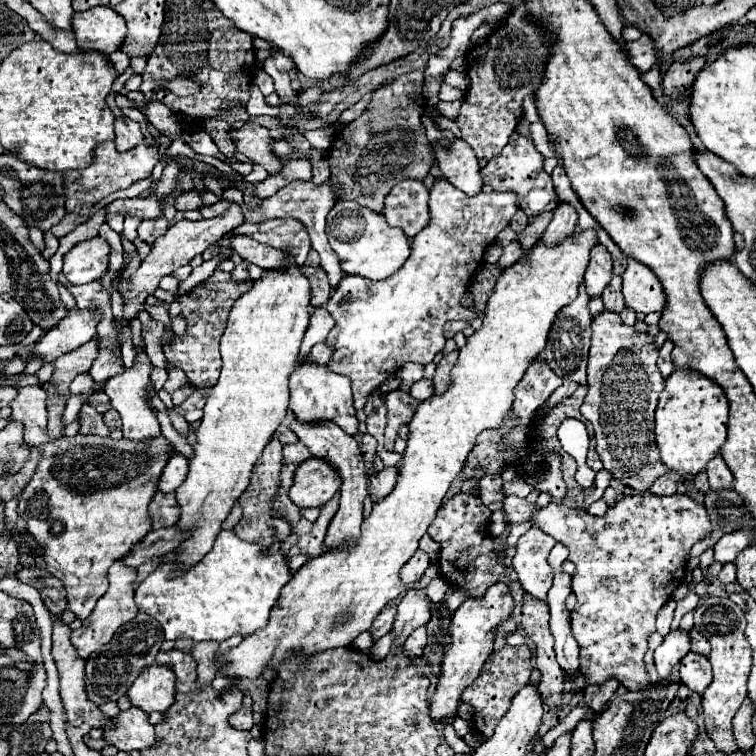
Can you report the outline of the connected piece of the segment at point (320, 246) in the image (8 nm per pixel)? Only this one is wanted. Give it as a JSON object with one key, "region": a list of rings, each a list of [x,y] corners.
{"region":[[[331,179],[323,181],[323,183],[313,183],[313,181],[293,181],[289,185],[285,185],[283,189],[279,189],[273,197],[269,199],[263,199],[257,207],[247,207],[245,203],[241,205],[243,213],[247,213],[247,221],[265,221],[265,219],[275,219],[275,217],[295,217],[295,219],[301,219],[307,229],[309,229],[309,235],[311,235],[311,243],[313,243],[313,249],[321,255],[321,267],[327,271],[329,275],[329,283],[331,287],[335,287],[341,277],[343,277],[343,271],[339,269],[339,257],[335,257],[333,249],[329,247],[329,241],[327,241],[327,235],[323,233],[323,223],[325,223],[325,217],[327,213],[331,211],[331,207],[335,205],[337,201],[337,191],[343,189],[341,183],[333,183]]]}

